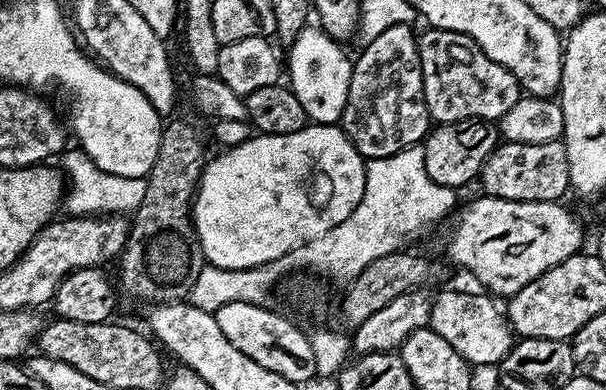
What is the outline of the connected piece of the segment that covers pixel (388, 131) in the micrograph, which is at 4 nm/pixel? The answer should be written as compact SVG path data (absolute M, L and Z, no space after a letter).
M411 25L386 28L374 40L363 43L360 55L355 55L350 76L350 92L342 106L339 125L344 135L365 160L394 156L404 149L419 146L428 137L430 119L426 108L426 92L422 88L422 60L417 31Z

